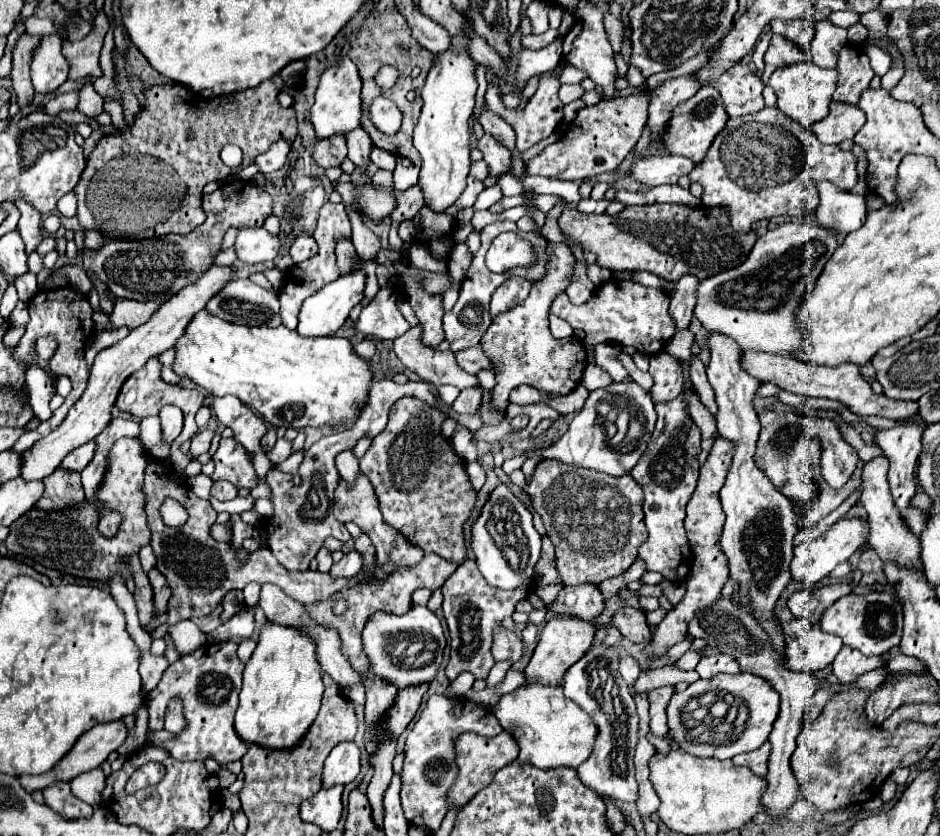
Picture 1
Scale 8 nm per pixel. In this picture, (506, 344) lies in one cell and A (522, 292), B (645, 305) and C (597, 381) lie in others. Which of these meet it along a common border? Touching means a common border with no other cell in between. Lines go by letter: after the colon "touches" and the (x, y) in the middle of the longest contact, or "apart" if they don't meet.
A: touches (514, 306)
B: touches (553, 301)
C: touches (582, 373)

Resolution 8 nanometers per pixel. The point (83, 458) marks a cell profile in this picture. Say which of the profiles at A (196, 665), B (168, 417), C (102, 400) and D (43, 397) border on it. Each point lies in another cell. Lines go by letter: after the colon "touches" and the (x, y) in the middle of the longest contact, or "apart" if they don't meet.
A: apart
B: apart
C: touches (73, 451)
D: apart

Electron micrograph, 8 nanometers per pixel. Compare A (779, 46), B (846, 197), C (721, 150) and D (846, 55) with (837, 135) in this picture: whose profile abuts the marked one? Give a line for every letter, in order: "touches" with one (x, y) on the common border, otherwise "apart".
A: apart
B: apart
C: touches (820, 140)
D: touches (845, 102)

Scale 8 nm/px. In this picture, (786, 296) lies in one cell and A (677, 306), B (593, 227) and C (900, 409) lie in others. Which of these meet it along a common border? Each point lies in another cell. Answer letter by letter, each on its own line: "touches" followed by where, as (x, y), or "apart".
A: touches (694, 297)
B: touches (736, 266)
C: touches (766, 352)

